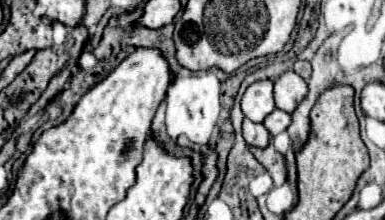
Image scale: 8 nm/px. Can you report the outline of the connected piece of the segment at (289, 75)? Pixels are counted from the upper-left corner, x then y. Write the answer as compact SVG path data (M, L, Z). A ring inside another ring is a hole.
M287 70L275 80L275 106L279 110L293 114L293 110L301 104L305 96L307 96L307 84L293 70Z

